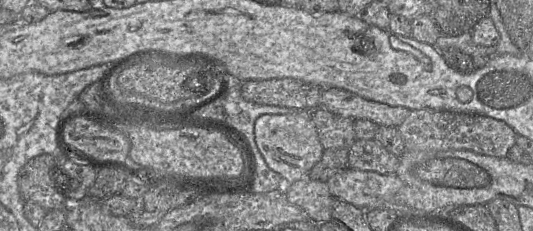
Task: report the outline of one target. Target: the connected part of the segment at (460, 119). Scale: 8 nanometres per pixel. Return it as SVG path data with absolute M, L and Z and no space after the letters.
M412 110L398 127L406 150L468 150L481 155L507 157L517 134L505 122L480 114L450 111Z

